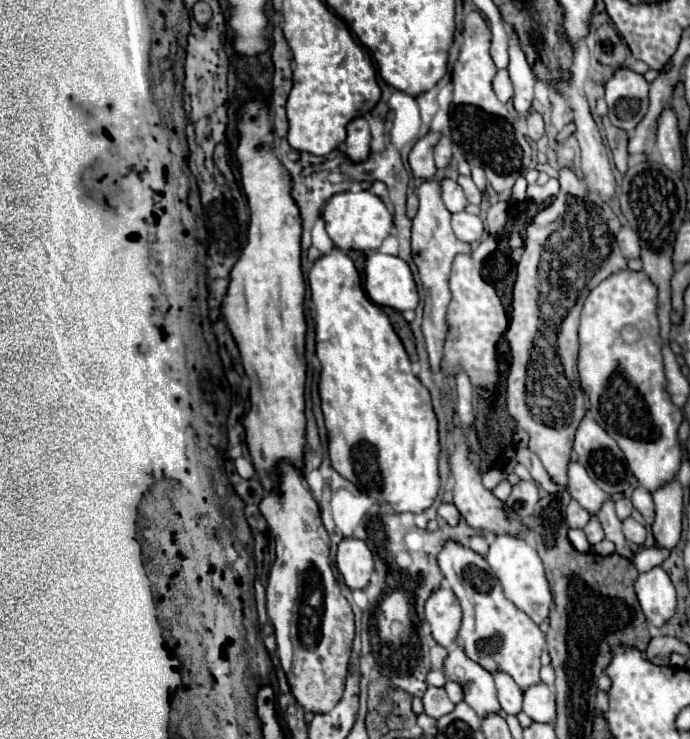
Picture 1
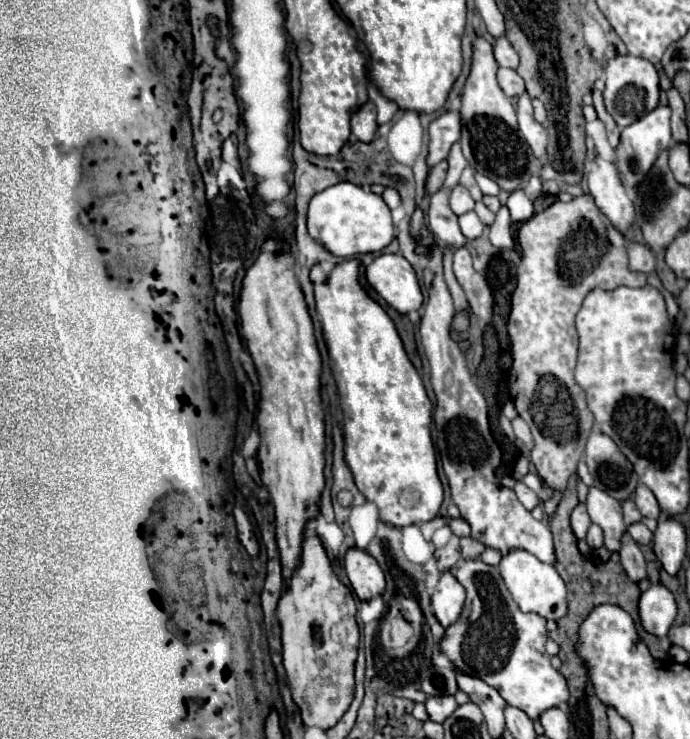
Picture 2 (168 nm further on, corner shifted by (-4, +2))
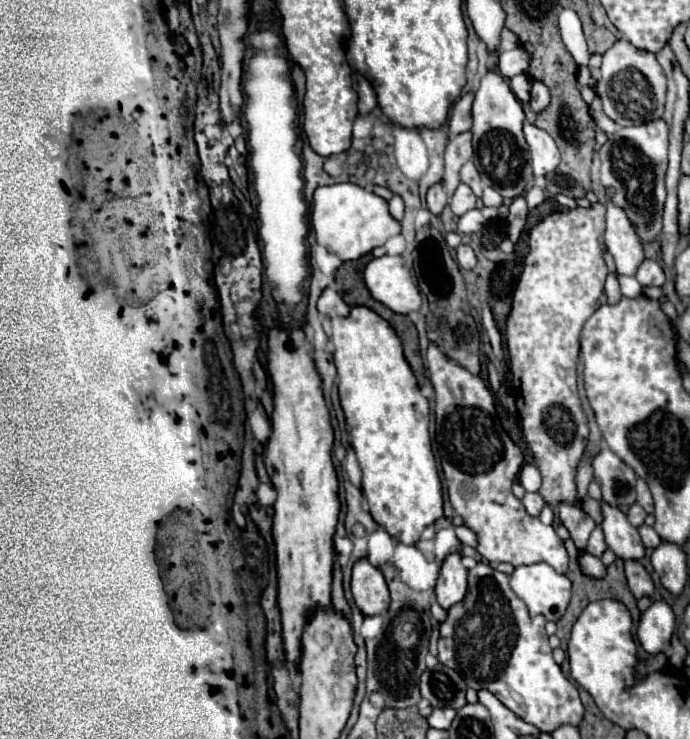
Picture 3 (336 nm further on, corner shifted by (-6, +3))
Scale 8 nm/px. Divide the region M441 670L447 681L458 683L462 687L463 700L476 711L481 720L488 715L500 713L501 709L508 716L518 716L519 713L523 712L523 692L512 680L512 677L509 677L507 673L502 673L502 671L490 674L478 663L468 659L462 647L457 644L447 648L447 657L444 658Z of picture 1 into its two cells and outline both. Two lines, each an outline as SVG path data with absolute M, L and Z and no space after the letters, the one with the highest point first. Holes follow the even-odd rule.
M453 644L447 648L447 657L444 658L441 670L447 681L462 687L463 700L476 711L481 720L500 713L493 674L468 659L462 647Z
M493 673L500 708L508 716L518 716L523 712L523 692L507 673Z

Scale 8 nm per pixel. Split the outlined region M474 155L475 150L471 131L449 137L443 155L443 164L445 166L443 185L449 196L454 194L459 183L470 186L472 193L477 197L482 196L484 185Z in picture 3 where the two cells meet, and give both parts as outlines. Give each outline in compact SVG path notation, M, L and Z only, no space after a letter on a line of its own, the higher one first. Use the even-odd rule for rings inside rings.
M471 131L462 132L456 136L449 137L443 155L445 166L443 174L443 185L449 196L454 194L459 186L459 170L466 161L474 160L475 150L473 148L473 135Z
M476 160L466 161L462 169L459 170L459 180L461 183L470 186L472 193L477 197L481 197L483 194L483 181L481 181L480 169Z

